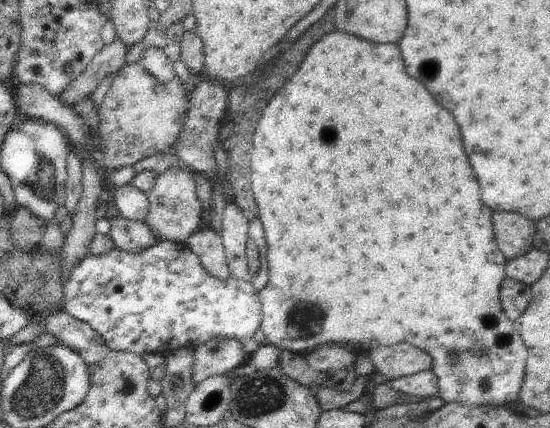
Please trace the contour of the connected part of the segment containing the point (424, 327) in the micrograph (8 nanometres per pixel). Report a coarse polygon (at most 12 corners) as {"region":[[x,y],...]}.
{"region":[[338,30],[253,134],[266,344],[528,350],[458,124]]}

